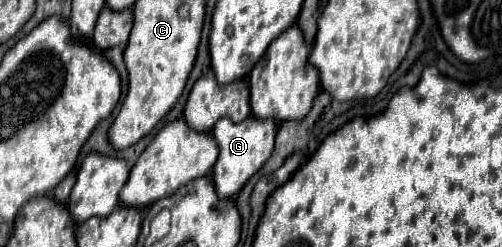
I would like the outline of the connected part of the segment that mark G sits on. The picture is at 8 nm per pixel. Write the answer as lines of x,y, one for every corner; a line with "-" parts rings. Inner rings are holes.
254,116
238,124
230,122
230,118
220,118
216,122
212,136
218,144
218,160
214,164
212,182
220,198
234,198
240,192
240,188
248,182
248,178
264,166
264,162
272,154
276,130
278,130
278,124
274,120
258,120

